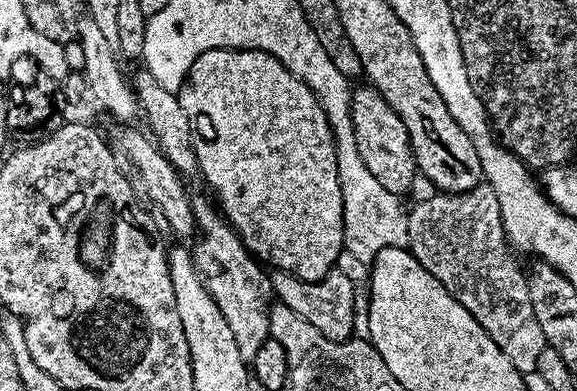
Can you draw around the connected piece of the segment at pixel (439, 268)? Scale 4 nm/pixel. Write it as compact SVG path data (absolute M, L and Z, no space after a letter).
M476 185L466 193L431 194L407 210L409 241L407 248L474 319L498 343L498 347L525 375L536 372L538 355L546 346L542 328L530 303L528 278L520 270L517 254L508 244L502 223L502 207L494 187Z

